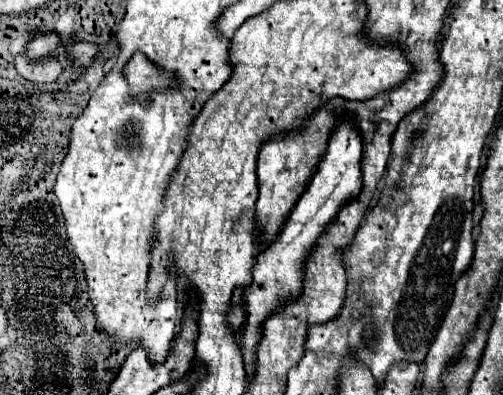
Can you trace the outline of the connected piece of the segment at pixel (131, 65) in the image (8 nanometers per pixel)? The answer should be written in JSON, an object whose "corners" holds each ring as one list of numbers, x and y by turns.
{"corners":[[135,53,127,61,123,73,133,95,153,93,153,89,167,89,169,85,177,83,173,73,161,73,161,69,157,69,157,65,153,65,143,53]]}

